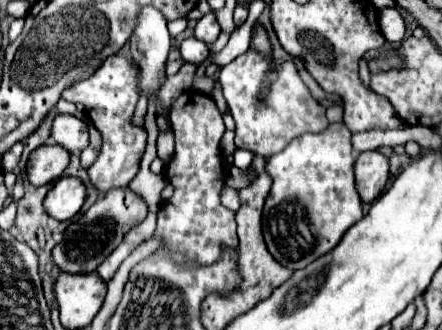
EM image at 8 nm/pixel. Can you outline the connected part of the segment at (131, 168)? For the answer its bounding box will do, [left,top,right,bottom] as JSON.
[63,54,147,194]

